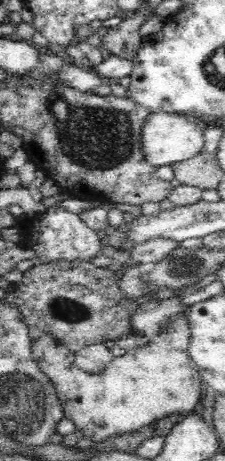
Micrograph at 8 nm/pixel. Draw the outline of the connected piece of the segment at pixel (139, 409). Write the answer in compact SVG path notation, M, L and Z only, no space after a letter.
M179 312L142 346L128 349L96 375L81 371L74 364L75 353L56 337L43 333L32 342L32 356L43 374L53 383L65 417L73 419L89 439L101 443L117 434L128 434L162 417L192 411L201 399L199 370L189 355L191 328L185 312Z

